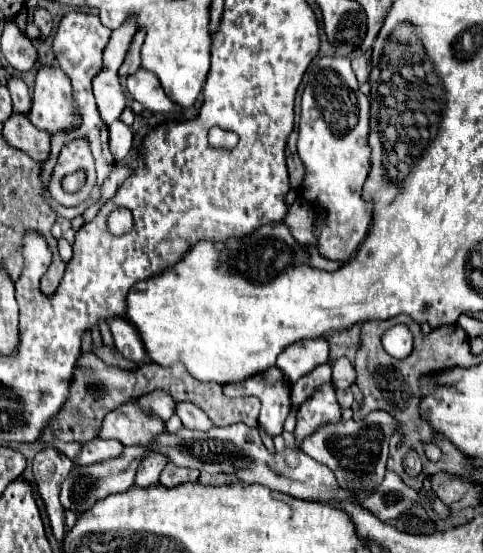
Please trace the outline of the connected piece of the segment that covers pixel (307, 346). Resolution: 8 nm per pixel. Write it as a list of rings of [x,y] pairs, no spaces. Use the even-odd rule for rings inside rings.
[[[317,337],[316,340],[301,339],[300,342],[289,345],[278,356],[276,366],[290,378],[290,382],[296,382],[324,362],[328,362],[328,342],[326,338]]]

